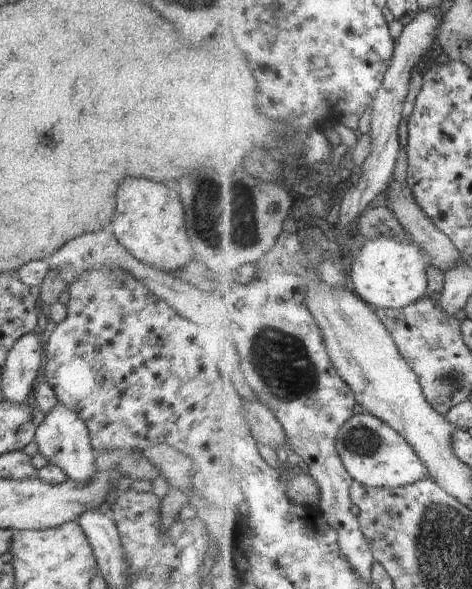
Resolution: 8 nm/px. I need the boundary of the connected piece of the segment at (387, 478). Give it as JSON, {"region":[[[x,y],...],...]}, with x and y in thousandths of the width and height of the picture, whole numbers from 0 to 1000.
{"region":[[[778,696],[767,703],[750,703],[742,716],[725,727],[716,762],[744,808],[784,827],[839,830],[917,812],[911,795],[879,759],[820,715]]]}

